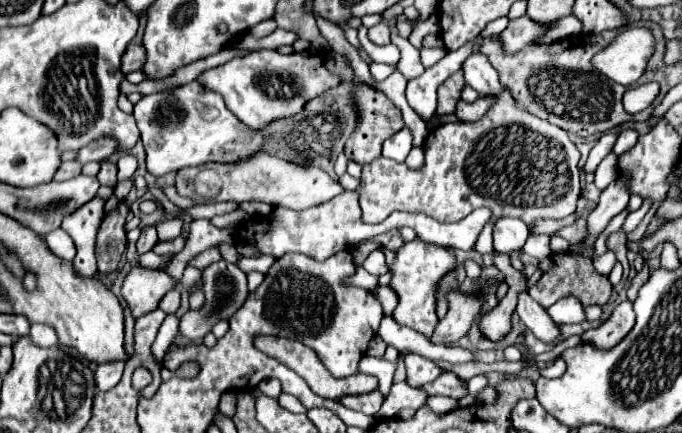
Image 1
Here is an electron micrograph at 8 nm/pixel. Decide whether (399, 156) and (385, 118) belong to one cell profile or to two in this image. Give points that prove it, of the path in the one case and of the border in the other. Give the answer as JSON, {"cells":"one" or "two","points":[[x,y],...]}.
{"cells":"two","points":[[382,155],[383,142],[387,140],[387,138],[393,136],[393,134],[399,133],[405,126]]}

